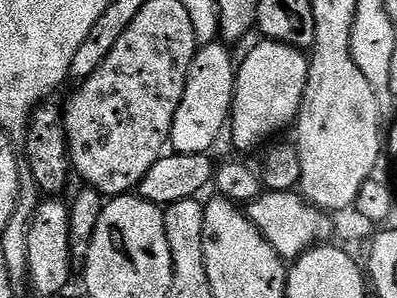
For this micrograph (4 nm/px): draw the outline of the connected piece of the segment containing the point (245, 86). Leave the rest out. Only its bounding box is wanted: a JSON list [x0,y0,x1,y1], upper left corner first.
[229,39,308,151]

